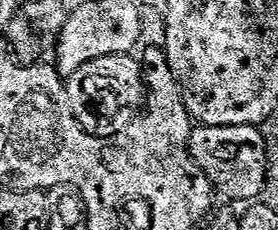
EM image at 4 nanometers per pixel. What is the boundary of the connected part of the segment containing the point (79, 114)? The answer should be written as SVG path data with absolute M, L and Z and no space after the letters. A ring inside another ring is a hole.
M136 55L95 58L67 80L67 108L74 120L80 122L94 136L116 137L138 119L141 107L147 104L147 81L143 64ZM117 132L117 133L116 133Z

